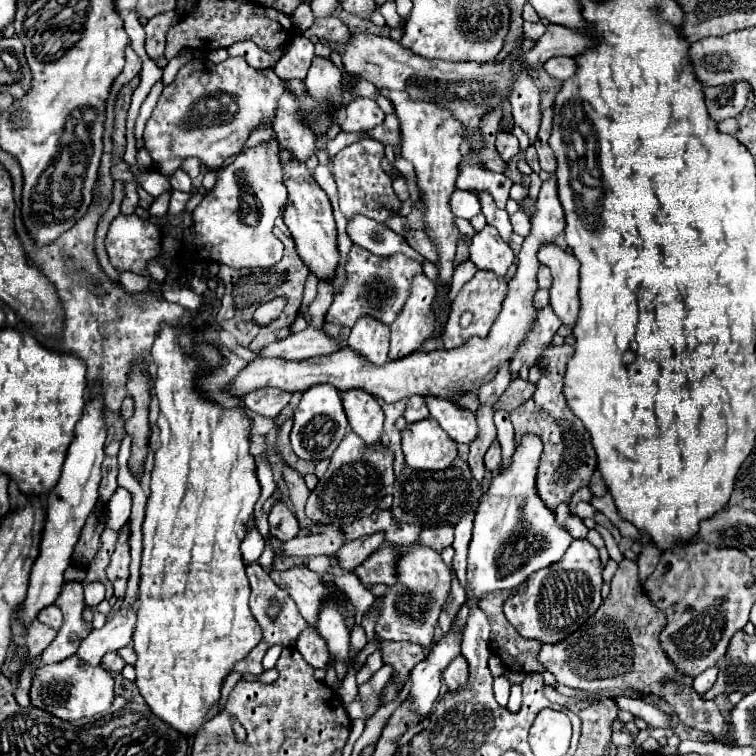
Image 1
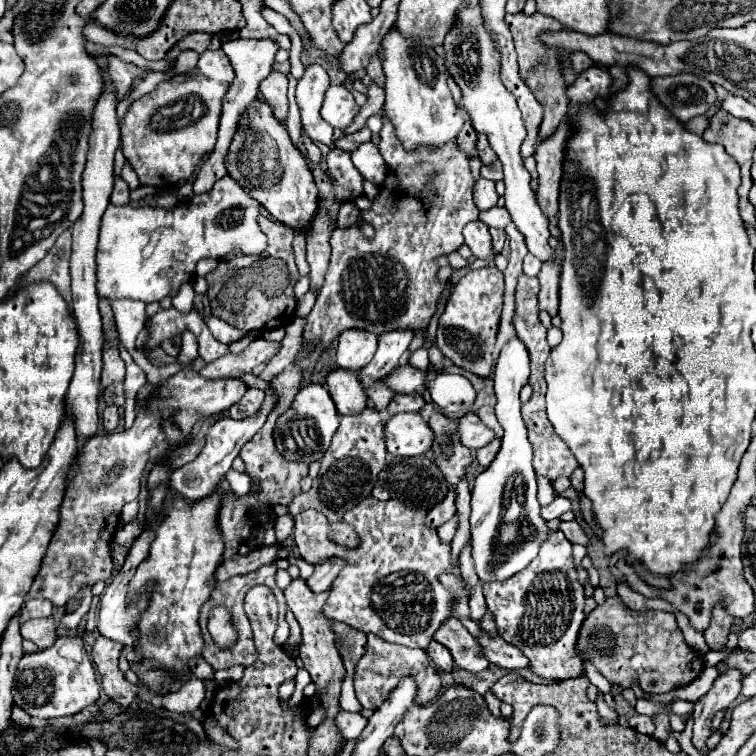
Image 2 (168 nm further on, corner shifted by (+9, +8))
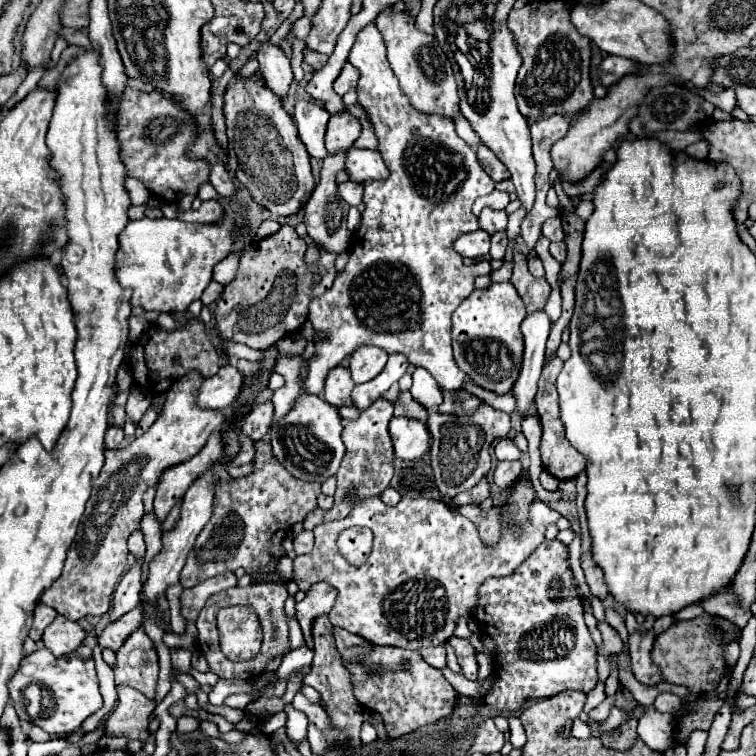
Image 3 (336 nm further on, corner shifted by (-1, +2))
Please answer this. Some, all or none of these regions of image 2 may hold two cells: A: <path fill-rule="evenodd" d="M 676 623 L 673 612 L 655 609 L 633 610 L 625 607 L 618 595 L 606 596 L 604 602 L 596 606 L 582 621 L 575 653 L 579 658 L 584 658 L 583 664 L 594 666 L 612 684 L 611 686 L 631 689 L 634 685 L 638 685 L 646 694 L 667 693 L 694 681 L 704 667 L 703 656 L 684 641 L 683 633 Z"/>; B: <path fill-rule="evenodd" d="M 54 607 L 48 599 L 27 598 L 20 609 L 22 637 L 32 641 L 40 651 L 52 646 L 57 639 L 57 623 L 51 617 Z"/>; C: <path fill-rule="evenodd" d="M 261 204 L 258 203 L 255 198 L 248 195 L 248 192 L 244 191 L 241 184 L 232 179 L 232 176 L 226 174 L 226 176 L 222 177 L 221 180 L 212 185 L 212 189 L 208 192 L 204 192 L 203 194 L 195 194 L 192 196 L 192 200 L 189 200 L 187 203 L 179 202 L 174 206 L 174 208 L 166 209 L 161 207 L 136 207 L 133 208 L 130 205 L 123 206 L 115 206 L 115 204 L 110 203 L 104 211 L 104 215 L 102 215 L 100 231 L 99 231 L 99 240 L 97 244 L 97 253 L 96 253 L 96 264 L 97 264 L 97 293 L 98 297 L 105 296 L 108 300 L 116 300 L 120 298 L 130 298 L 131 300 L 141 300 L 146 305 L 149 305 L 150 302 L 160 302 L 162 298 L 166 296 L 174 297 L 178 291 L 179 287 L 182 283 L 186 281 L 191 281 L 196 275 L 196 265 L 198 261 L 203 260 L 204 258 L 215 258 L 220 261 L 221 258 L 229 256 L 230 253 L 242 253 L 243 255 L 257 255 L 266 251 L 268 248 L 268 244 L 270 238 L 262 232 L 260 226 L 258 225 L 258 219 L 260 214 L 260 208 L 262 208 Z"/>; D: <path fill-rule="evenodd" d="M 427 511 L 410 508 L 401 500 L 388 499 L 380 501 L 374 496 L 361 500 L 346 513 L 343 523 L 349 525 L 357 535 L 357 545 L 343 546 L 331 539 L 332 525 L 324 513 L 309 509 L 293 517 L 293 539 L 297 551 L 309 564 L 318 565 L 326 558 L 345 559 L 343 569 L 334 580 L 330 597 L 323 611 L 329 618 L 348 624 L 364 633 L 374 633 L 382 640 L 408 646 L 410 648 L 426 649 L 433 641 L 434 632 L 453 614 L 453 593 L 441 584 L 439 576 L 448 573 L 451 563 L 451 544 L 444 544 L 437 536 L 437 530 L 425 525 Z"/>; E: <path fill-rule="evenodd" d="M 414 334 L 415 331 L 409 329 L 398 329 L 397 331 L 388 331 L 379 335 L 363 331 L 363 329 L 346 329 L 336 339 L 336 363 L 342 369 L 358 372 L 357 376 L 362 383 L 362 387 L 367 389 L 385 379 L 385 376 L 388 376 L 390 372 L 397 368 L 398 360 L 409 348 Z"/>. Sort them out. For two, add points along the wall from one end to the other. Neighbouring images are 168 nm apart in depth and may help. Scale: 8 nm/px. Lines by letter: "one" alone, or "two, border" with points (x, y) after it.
A: one
B: two, border (50, 617), (27, 619), (21, 623)
C: one
D: one
E: two, border (378, 335), (376, 349), (372, 358), (358, 372)

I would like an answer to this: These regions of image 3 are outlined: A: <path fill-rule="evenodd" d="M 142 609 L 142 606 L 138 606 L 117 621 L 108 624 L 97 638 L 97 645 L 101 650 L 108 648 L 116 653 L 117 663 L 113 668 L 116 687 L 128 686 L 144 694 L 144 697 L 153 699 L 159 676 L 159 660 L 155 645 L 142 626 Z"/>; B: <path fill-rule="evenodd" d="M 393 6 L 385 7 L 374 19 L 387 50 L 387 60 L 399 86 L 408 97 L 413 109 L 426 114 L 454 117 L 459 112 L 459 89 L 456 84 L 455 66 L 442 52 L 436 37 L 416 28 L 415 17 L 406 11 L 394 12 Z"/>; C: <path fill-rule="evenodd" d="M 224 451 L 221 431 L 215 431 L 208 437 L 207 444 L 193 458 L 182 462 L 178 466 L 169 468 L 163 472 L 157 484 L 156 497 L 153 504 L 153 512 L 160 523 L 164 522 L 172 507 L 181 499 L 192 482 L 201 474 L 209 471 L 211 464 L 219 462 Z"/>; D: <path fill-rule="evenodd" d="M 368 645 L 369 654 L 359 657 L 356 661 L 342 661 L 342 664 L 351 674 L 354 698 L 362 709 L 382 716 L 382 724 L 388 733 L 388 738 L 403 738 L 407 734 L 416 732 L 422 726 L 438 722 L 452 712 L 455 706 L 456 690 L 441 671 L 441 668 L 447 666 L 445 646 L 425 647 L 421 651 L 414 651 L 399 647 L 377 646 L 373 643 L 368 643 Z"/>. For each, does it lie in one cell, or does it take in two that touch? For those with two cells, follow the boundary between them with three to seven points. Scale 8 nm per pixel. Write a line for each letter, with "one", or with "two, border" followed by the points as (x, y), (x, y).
A: two, border (141, 626), (123, 642), (116, 653)
B: one
C: one
D: two, border (420, 651), (419, 654), (425, 661), (440, 669)

